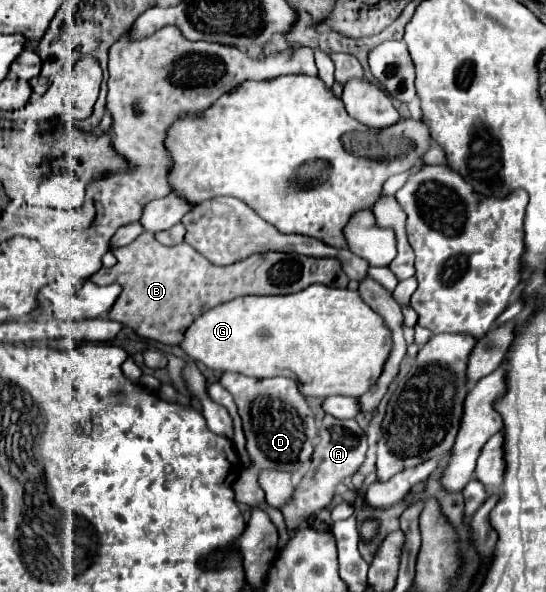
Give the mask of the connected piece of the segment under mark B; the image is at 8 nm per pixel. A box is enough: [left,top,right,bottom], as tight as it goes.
[89,232,349,344]

